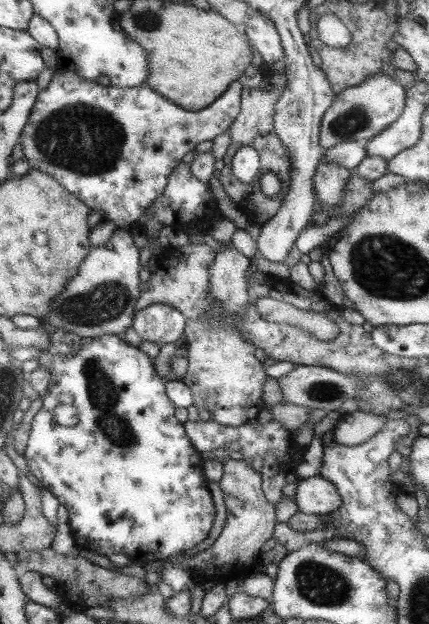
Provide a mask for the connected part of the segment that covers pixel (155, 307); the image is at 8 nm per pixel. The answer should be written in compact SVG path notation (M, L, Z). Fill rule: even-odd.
M153 303L134 314L131 329L141 341L151 341L160 348L181 337L186 321L172 306Z

